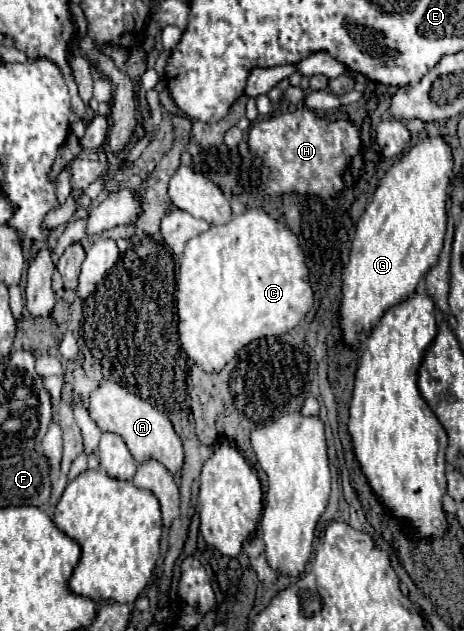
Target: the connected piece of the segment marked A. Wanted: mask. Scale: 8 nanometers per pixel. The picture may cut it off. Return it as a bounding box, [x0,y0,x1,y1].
[88,381,184,481]

